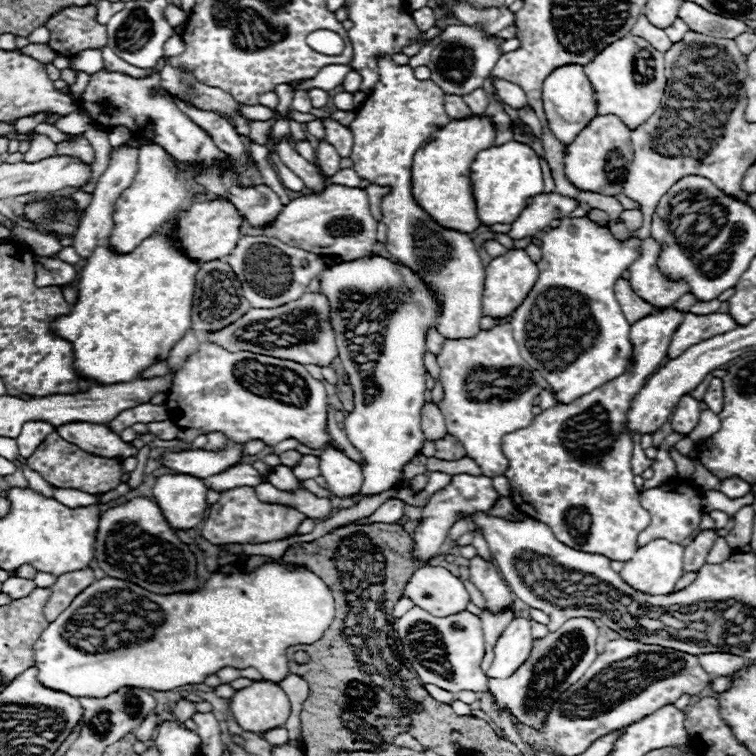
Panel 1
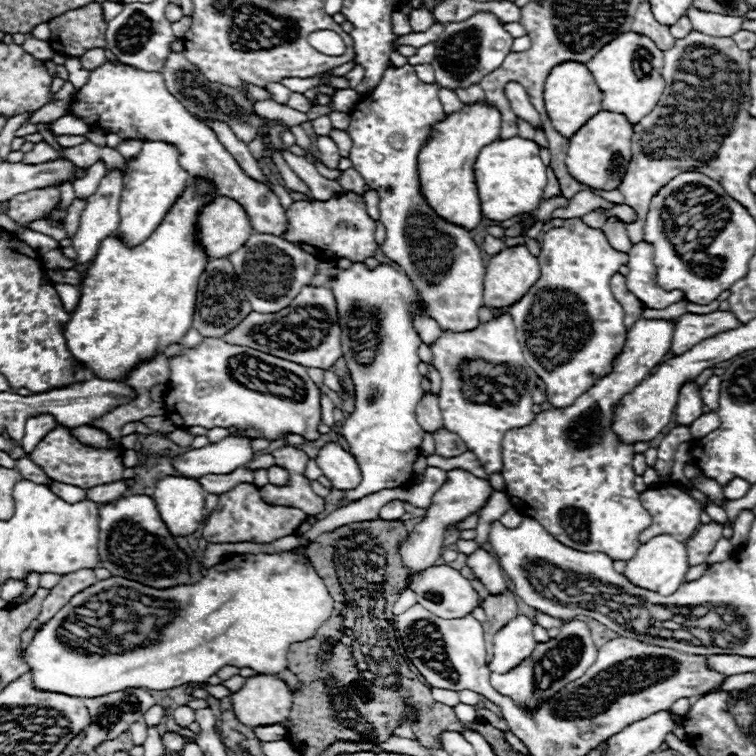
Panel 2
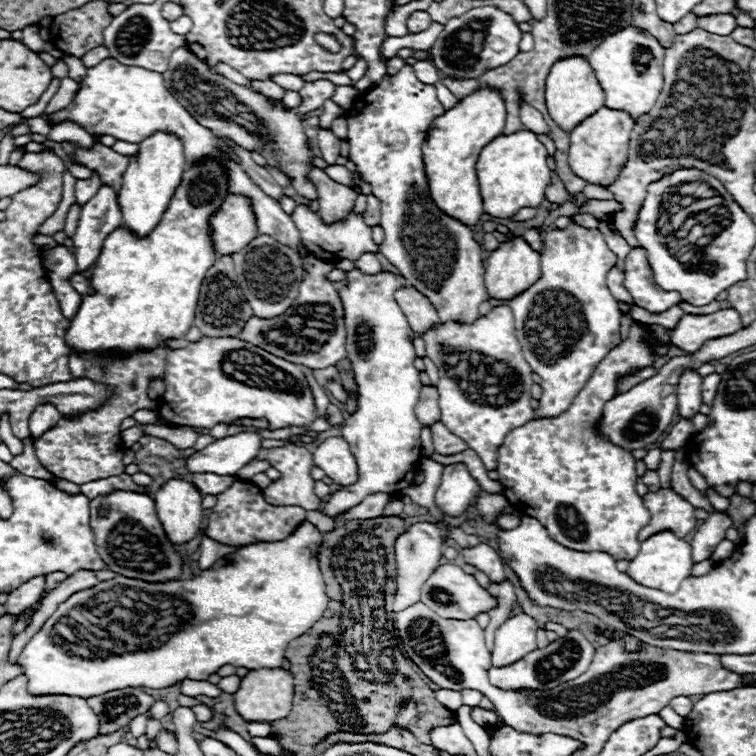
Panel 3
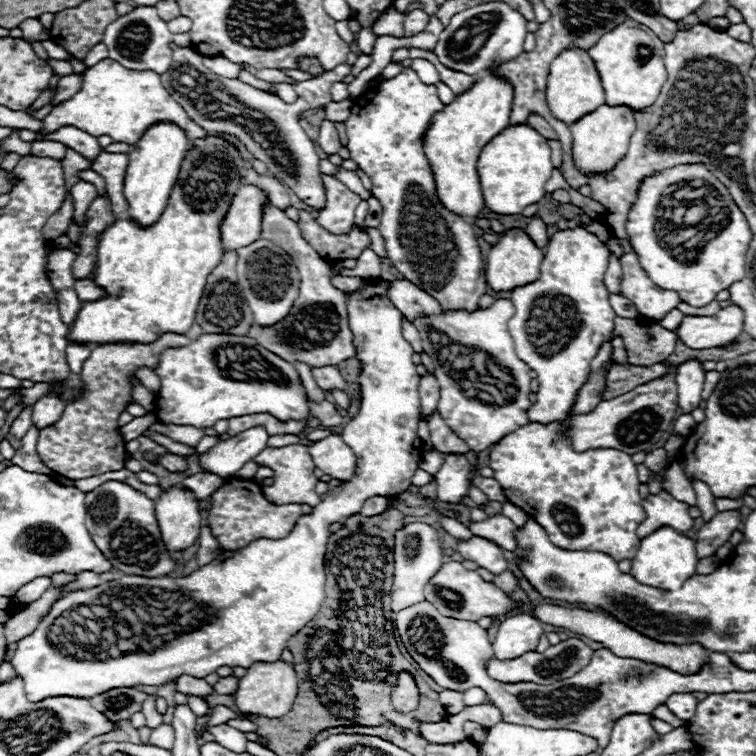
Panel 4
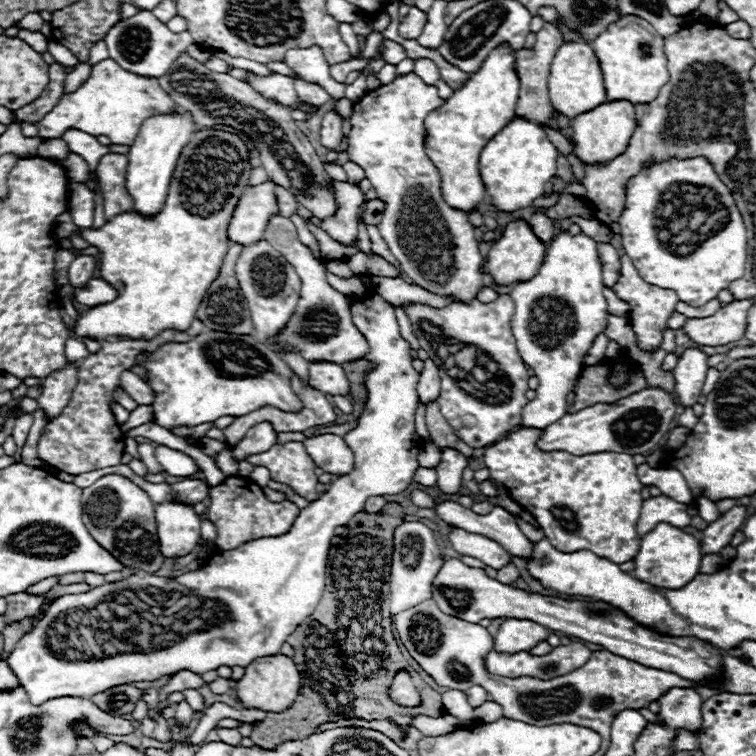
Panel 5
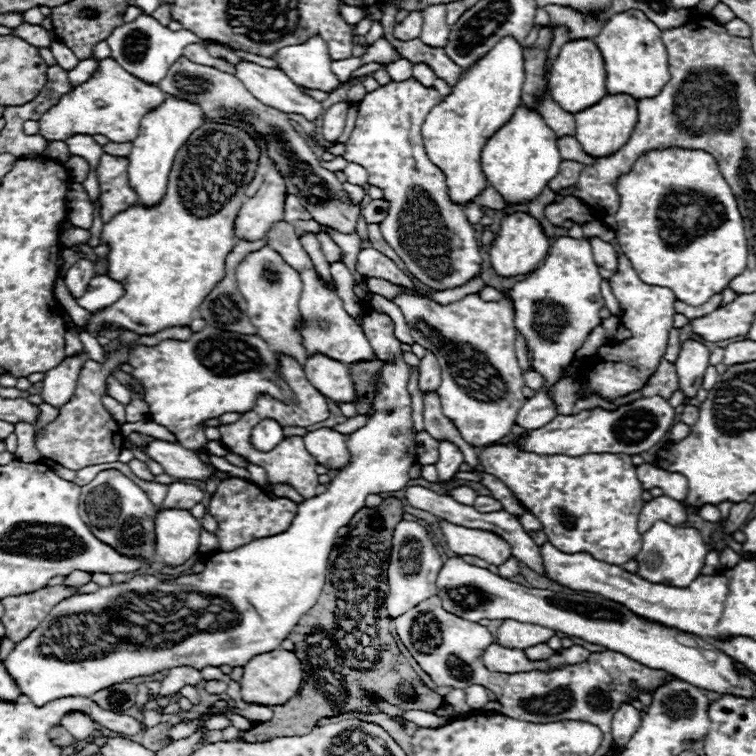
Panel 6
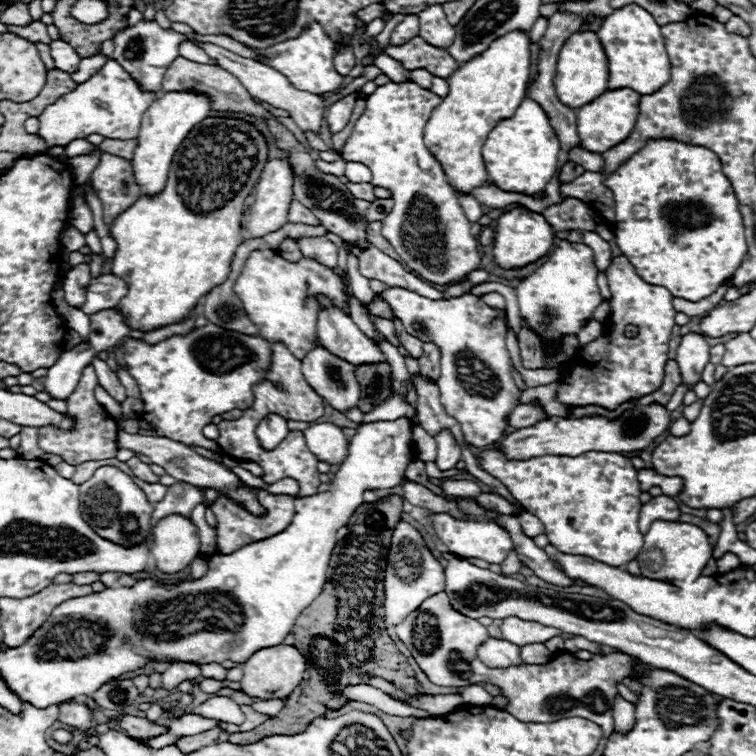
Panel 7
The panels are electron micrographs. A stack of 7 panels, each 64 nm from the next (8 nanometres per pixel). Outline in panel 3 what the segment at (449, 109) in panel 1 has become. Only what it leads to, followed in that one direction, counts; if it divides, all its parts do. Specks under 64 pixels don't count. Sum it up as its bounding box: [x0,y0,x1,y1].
[436,82,458,110]

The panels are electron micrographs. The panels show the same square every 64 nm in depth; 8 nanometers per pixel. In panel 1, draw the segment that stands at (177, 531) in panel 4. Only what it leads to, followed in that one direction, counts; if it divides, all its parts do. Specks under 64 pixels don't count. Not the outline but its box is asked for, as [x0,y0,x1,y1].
[154,474,206,530]

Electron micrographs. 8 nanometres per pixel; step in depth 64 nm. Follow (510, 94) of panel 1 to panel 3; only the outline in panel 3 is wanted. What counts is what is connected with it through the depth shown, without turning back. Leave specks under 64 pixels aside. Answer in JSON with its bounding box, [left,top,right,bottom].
[520,104,550,134]

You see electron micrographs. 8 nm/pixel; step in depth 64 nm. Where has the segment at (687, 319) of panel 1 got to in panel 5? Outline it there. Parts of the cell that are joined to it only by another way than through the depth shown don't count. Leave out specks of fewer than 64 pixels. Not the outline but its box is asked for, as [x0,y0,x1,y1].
[684,300,754,346]

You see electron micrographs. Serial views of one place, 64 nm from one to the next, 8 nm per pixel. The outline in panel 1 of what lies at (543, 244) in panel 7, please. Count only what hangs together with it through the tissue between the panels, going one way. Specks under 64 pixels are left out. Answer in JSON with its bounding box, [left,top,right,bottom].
[482,250,538,316]

